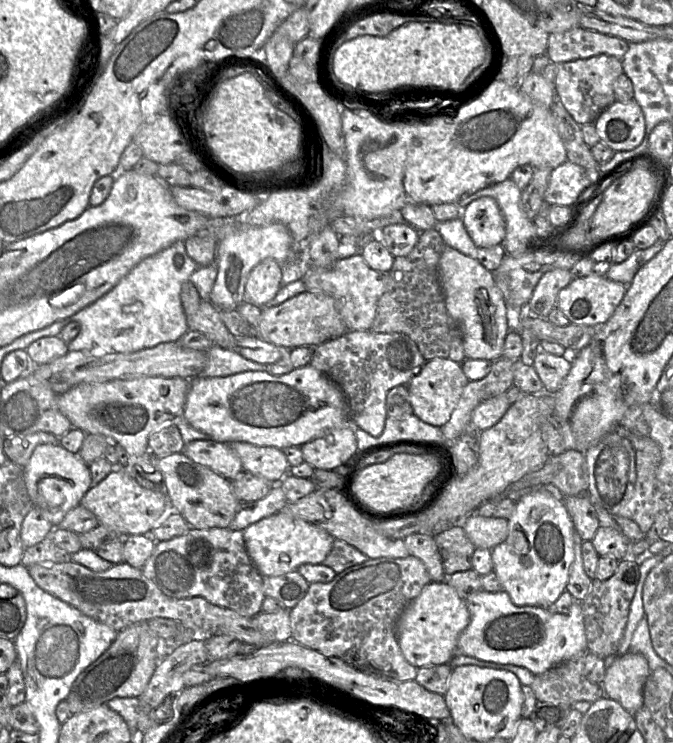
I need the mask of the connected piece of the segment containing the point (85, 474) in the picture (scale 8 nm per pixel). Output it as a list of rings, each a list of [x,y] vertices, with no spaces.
[[[41,444],[34,449],[28,463],[23,467],[28,496],[34,507],[39,508],[52,524],[59,527],[65,515],[78,506],[92,487],[90,469],[78,456],[57,444]]]

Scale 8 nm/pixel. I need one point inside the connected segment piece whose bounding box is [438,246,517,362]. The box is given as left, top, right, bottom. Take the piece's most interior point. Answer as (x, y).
(473, 300)

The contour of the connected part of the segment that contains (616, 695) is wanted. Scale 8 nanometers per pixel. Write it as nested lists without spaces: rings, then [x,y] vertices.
[[[633,652],[616,657],[605,671],[602,688],[603,697],[618,702],[628,713],[634,715],[643,706],[643,688],[650,673],[646,658]]]

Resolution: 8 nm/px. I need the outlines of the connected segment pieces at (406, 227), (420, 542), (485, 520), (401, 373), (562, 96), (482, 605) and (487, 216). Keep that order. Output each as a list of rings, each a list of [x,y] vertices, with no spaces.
[[[390,224],[382,228],[377,237],[396,258],[408,255],[419,240],[419,231],[410,224]]]
[[[414,533],[404,539],[404,544],[410,555],[418,558],[425,565],[431,582],[445,581],[446,575],[433,536]]]
[[[476,512],[462,521],[462,528],[475,548],[492,549],[504,542],[508,535],[507,519],[483,517]]]
[[[355,330],[315,346],[309,364],[343,391],[349,405],[351,425],[378,436],[383,431],[387,418],[388,391],[397,385],[408,385],[425,362],[416,343],[405,334]]]
[[[601,54],[557,65],[556,96],[581,126],[594,124],[598,116],[616,101],[614,82],[623,73],[622,60]]]
[[[480,590],[471,594],[465,601],[470,622],[458,638],[459,653],[482,661],[522,667],[535,676],[576,655],[588,652],[580,601],[575,601],[566,614],[551,613],[541,606],[516,606],[505,591],[489,593]]]
[[[491,197],[472,201],[464,209],[461,219],[477,248],[499,245],[505,238],[505,219],[499,205]]]

